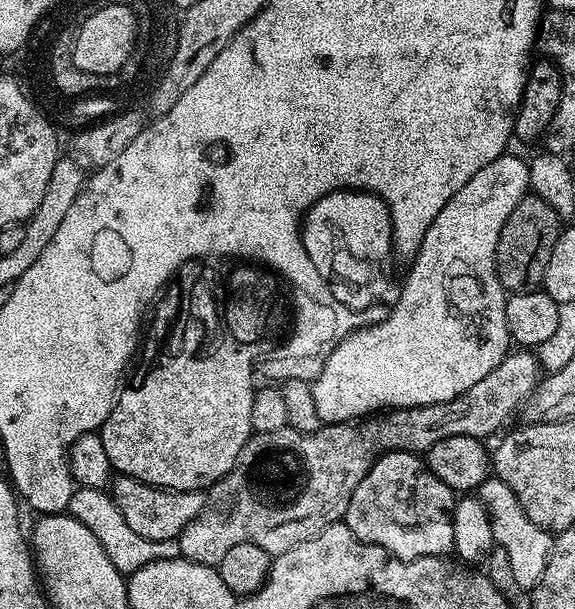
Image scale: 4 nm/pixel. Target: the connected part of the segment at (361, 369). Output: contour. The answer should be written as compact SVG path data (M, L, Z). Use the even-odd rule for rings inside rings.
M505 154L494 158L494 162L490 162L490 166L482 166L482 170L478 170L478 174L474 174L470 178L470 182L466 182L466 186L462 186L462 190L458 190L458 194L454 194L454 198L450 198L450 202L446 202L446 206L442 206L438 218L434 218L434 222L426 230L419 250L414 253L412 268L403 279L401 296L398 298L397 304L389 311L387 318L377 324L357 328L355 332L350 332L345 340L338 341L324 356L324 365L318 378L311 381L314 406L318 409L318 418L321 422L342 424L355 421L357 419L355 416L362 416L366 412L376 414L381 410L421 408L427 404L450 402L454 398L458 398L458 394L470 390L470 386L475 386L480 379L486 378L486 374L490 374L490 370L494 370L494 366L498 366L498 362L504 360L510 351L510 341L506 330L506 293L500 285L500 279L496 273L496 247L498 246L498 234L502 230L502 222L506 222L506 218L510 218L510 213L514 211L514 206L518 206L518 202L522 202L522 198L529 195L528 168L529 161L525 158L523 160L520 156Z

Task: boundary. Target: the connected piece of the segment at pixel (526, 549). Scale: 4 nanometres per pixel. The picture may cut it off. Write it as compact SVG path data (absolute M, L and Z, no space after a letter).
M495 478L486 479L478 489L478 495L488 511L490 526L494 530L497 545L504 548L506 558L510 558L510 571L513 572L518 586L529 590L535 588L546 570L552 553L553 533L530 522L526 510L522 510L522 502L518 502L514 490L510 490L510 486L506 486L506 482Z

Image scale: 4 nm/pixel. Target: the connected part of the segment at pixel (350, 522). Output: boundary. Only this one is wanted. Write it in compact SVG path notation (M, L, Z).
M385 452L374 461L372 469L362 478L362 482L358 482L343 523L362 542L378 546L399 560L448 556L454 549L453 503L452 488L429 472L427 463L417 453Z

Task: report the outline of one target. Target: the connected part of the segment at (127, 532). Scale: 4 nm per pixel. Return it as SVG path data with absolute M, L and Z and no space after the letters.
M77 487L68 503L68 512L75 520L82 522L82 526L86 526L86 530L90 530L90 534L94 534L98 542L102 542L102 550L110 554L110 562L114 562L119 572L131 574L155 560L175 560L180 556L179 539L151 540L142 538L142 534L134 534L134 530L126 526L122 510L118 510L118 506L105 489Z

